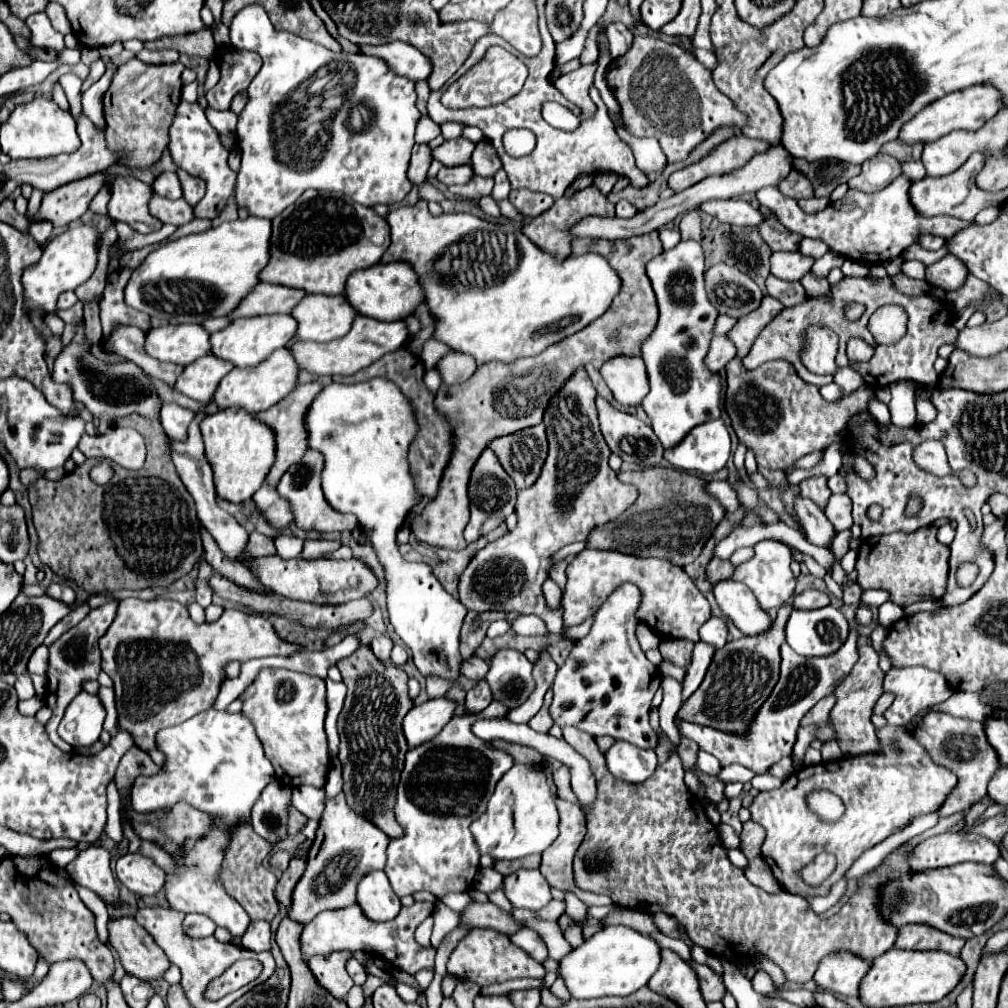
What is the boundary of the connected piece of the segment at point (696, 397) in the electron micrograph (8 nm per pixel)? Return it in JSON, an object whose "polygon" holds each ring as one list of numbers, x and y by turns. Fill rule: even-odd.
{"polygon":[[680,241,674,249,662,251,646,265,658,301,658,325,646,341,642,341,640,357,646,365,650,391,642,399,642,409,652,421,652,429,662,445,678,445,690,429,700,423,718,419,722,413,720,375,706,369,704,357,718,311,708,301,704,283,704,253,696,241]]}

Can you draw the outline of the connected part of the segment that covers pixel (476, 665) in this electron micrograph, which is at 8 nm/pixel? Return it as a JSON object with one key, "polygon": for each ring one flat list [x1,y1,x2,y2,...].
{"polygon":[[468,657,462,661,462,675,472,681,482,681,488,673,488,663,480,657]]}

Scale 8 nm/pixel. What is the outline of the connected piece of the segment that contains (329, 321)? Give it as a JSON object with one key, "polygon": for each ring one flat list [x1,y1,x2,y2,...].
{"polygon":[[308,295,292,311,302,341,332,341,344,337,358,315,344,295]]}

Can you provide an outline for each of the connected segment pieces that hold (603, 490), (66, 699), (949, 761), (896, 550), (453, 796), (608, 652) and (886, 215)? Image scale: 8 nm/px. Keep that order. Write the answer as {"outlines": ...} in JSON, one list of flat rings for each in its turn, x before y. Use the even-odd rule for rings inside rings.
{"outlines":[[[578,369,566,381,566,385,560,389,560,393,550,401,550,405,544,413,544,425,546,425,546,435,548,435,548,443,550,443,548,459,542,467,538,481,532,487,518,491,518,499,516,499,518,525,516,525,516,529,506,533,498,541,486,545,482,551,478,551,460,577,460,585,458,585,460,603,468,611,476,611,476,613,516,611,522,615,538,615,546,621,546,617,550,617,550,613,554,613,554,611,546,609,546,599,542,593,542,583,552,569,550,557,564,545,570,545,576,541,586,541,588,533,594,527,614,521,622,511,626,511,636,501,636,497,638,497,636,487,620,483,616,477,616,471,612,471,608,467,610,449,598,427,594,399,596,399,596,389,592,387,586,371]],[[108,601,96,609,92,609,76,627,68,629,54,645,50,645,50,667,48,667,48,697,46,705,52,709,52,719,46,723,46,731,52,739,52,743,62,749,64,753,70,753,72,747,58,737,56,729,60,725,60,719,64,717,66,707,70,701,82,691,82,681,84,679,96,679,100,673,100,649,98,649,98,639,108,631,116,617,118,601],[100,627,100,629,98,629]],[[936,711,924,719,924,723,918,731,918,737,920,737,920,743,932,755,934,763,950,769,958,777,958,785,952,789,952,793,948,795,944,805,938,809,940,817,948,817,958,811,966,811,968,807,972,807,976,801,980,801,986,795,986,785,988,785,990,777,996,773,996,769,1000,767,1000,761,998,761,998,755,994,753,992,745,986,741,982,721,960,719,960,717,952,717,948,713]],[[930,525,914,533,898,531,882,537,864,539,856,561,858,585,862,589,890,591,892,595,890,599,900,607,908,607,924,599,930,599,930,601,940,599,942,593,946,593,946,581,950,571,950,565,948,565,950,549,936,539,936,533,938,533,938,527]],[[468,715,456,717,438,737,410,749,406,755,396,795,396,819,404,835,390,841,384,867,398,897,416,891,444,897,450,891,468,891,474,883,480,853,468,827,486,809,498,779,514,765,510,753,474,737,470,729,474,721]],[[624,583,600,607,590,633,576,641,552,685,554,701,550,713,556,725,574,725,596,737,612,735,642,749,654,749,658,745,658,735,648,723,648,713,662,675,658,667,646,659,636,641,638,605,640,589,632,583]],[[904,175,896,177,886,189,878,193,862,193,856,189,850,189,840,201,832,201,824,211,818,211,814,215,804,213,798,203,778,191,778,187,764,187,756,193,760,205,768,207,776,219,790,231,800,233,804,237,818,237,828,243,828,247,852,261,862,261,868,265,884,263,892,257,898,257,904,249,908,249,918,233,932,233,942,239,954,237,954,233,974,225,974,221,962,221,954,217,922,217,914,205,910,203,910,179]]]}

